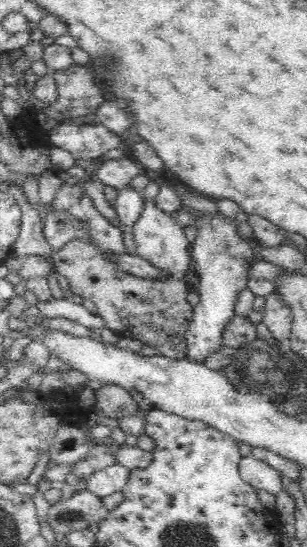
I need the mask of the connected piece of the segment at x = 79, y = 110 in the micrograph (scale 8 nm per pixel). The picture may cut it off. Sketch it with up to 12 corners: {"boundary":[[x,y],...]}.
{"boundary":[[73,63],[52,73],[58,99],[46,115],[72,119],[104,103],[94,72]]}

